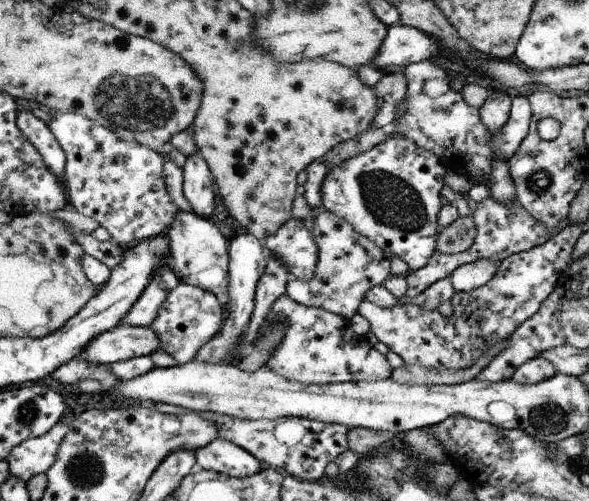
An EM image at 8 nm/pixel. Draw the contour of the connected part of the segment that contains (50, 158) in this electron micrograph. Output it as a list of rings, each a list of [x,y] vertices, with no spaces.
[[[22,104],[22,106],[26,108],[17,113],[17,125],[21,128],[22,134],[41,152],[42,159],[45,160],[50,172],[63,181],[66,156],[62,146],[52,134],[49,126],[28,109],[31,105]]]

